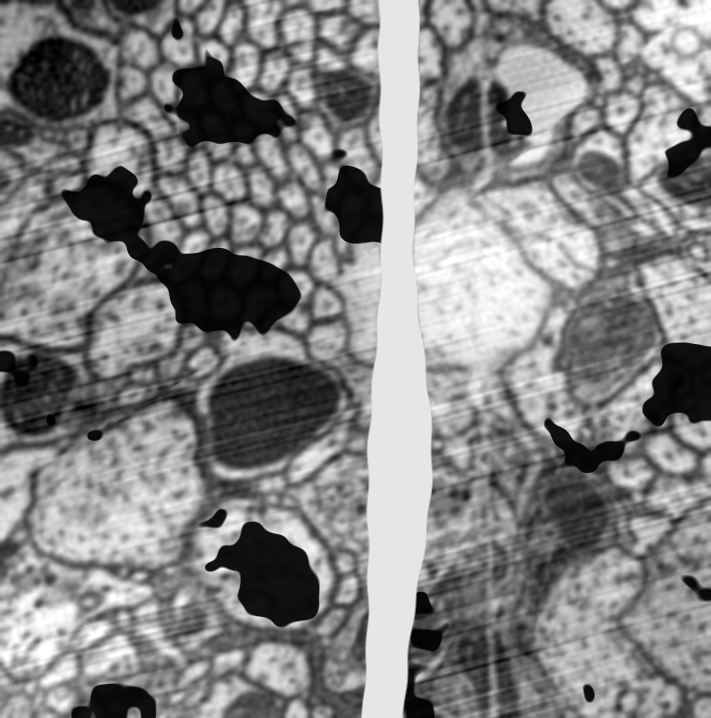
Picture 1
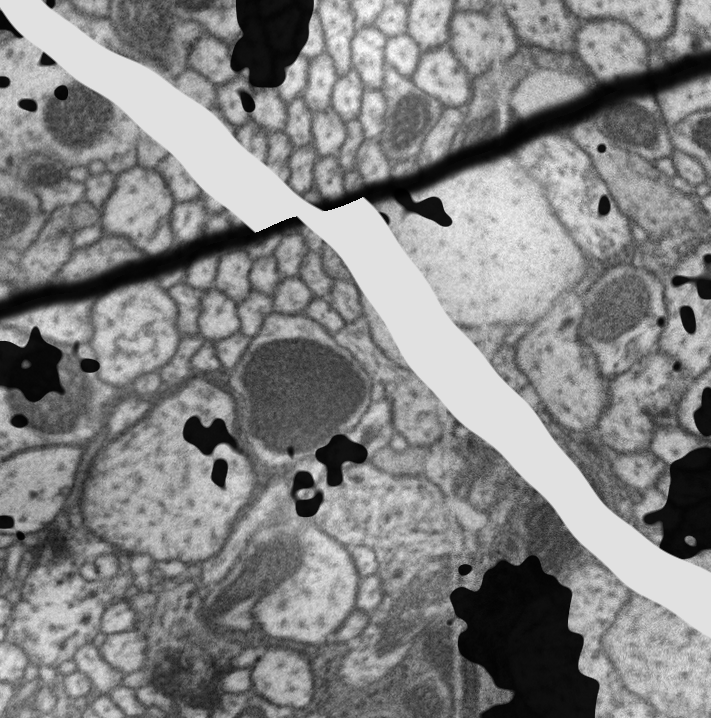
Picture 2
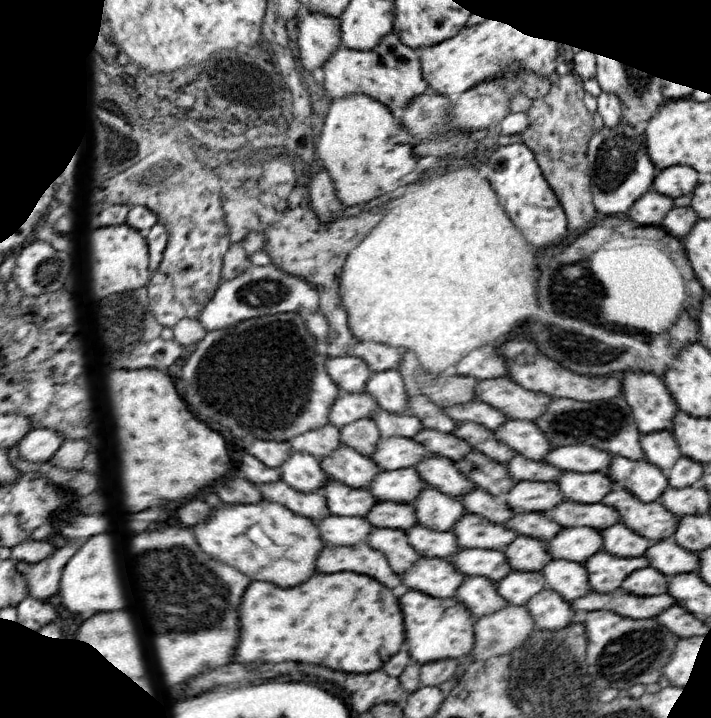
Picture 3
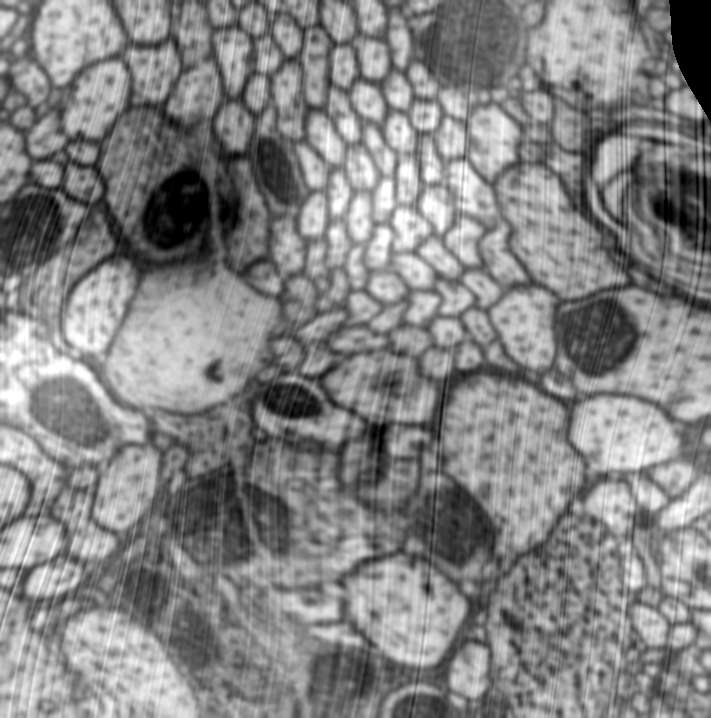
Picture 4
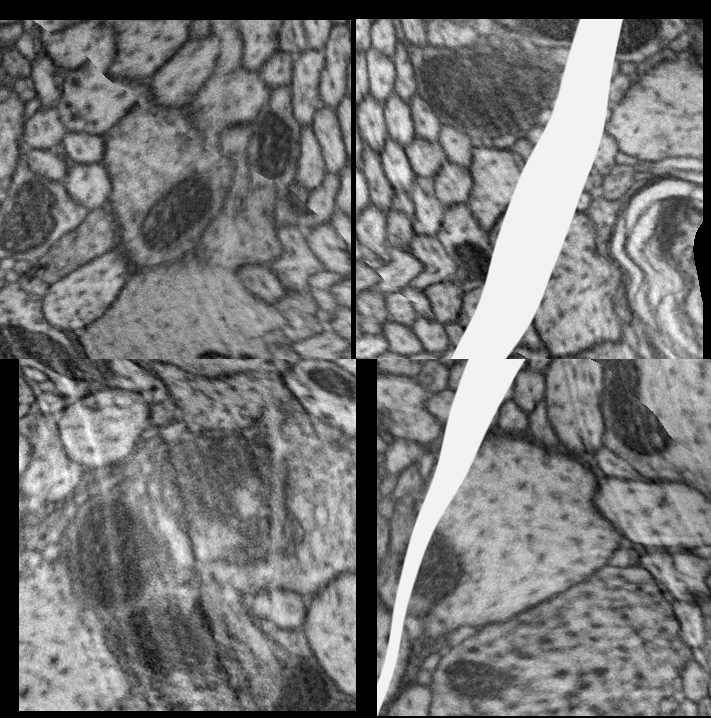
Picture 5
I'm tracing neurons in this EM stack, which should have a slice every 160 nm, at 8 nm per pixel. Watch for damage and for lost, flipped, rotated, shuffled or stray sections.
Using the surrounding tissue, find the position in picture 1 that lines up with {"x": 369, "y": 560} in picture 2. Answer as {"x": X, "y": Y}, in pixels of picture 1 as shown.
{"x": 355, "y": 559}

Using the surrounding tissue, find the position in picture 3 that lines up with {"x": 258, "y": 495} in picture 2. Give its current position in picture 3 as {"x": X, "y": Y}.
{"x": 144, "y": 370}

